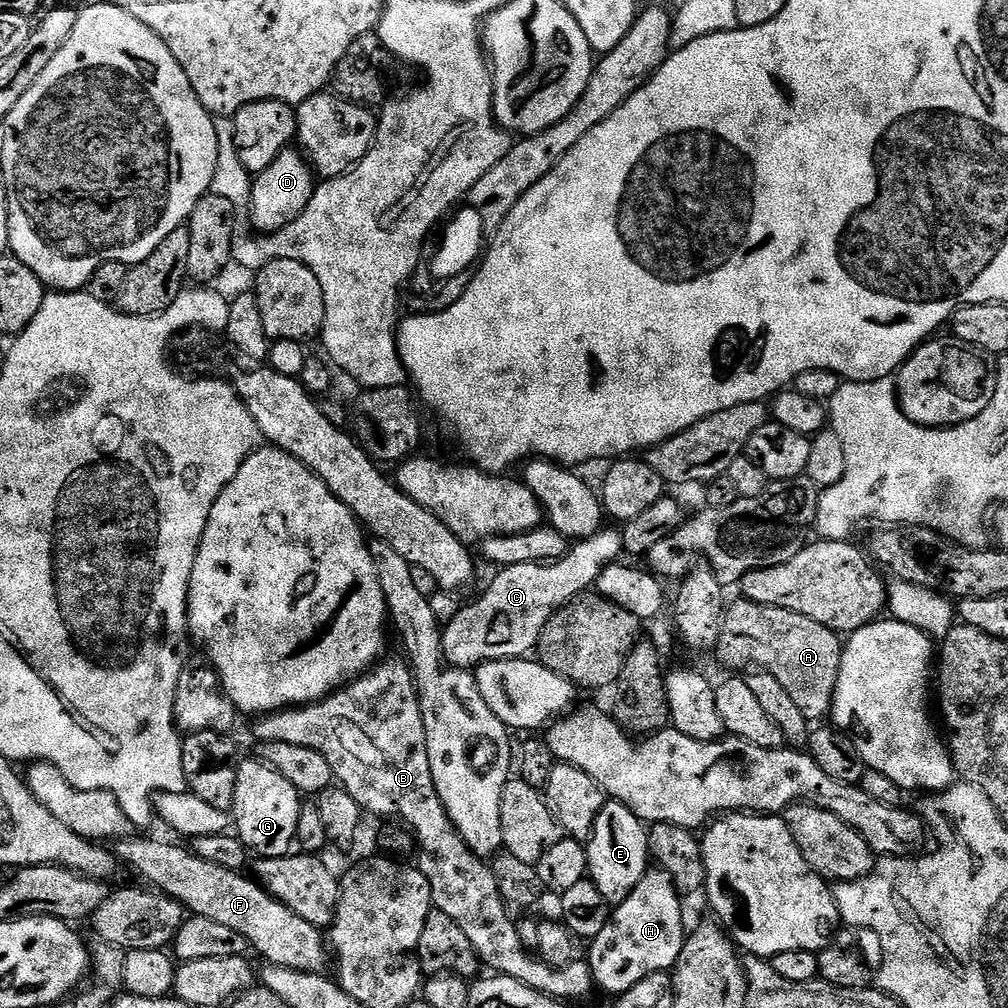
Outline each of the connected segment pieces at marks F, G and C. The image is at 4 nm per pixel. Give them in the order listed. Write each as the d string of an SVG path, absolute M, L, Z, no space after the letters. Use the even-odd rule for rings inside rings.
M133 834L125 840L115 841L114 855L121 865L133 868L155 891L163 892L172 900L177 900L191 915L211 918L246 938L249 949L261 956L261 961L286 970L323 973L330 964L330 948L321 929L315 928L306 918L296 916L290 906L268 895L255 879L244 877L243 871L226 870L214 862L206 862L187 847L179 848L176 844L163 844L160 840L151 840L148 836Z
M256 758L245 759L238 770L234 802L230 809L235 835L249 853L265 860L289 855L296 843L301 803L302 793L294 786L290 786L290 782L286 782L286 778L278 774L278 770L260 763Z
M608 526L590 538L573 543L563 558L554 560L551 564L523 564L499 569L495 573L497 576L493 578L492 585L473 604L466 605L449 624L447 621L443 625L444 663L453 668L472 670L491 660L515 660L527 657L531 653L528 651L531 648L533 651L539 645L542 630L546 622L550 622L552 615L576 596L589 591L608 565L617 563L621 559L623 552L624 543L620 532Z

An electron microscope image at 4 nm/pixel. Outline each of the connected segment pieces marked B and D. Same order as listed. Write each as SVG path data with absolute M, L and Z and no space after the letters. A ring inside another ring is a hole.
M381 659L364 675L357 676L316 704L286 708L282 712L270 712L259 717L252 728L257 741L290 742L290 746L306 746L310 750L318 750L318 754L330 762L335 783L348 791L350 798L358 802L361 810L372 816L397 816L401 820L397 821L410 830L414 837L415 863L420 872L426 874L426 882L430 882L435 911L446 914L446 918L462 926L466 938L470 938L470 946L474 946L480 955L481 965L485 969L492 968L488 970L514 978L530 986L530 990L546 994L551 1000L567 1002L586 999L594 992L594 968L587 959L578 958L565 968L551 968L522 946L516 920L508 917L509 905L500 896L498 882L492 876L491 867L468 849L450 822L442 806L442 798L438 798L438 790L434 790L434 774L430 774L430 754L426 750L426 726L422 722L420 698L411 667L403 659L388 659Z
M289 146L285 152L278 154L266 170L255 173L252 182L252 224L260 234L278 234L286 226L290 226L304 213L318 180L314 169L307 159L295 147Z

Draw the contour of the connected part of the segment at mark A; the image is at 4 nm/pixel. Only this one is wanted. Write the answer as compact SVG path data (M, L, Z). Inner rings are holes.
M736 598L736 601L727 605L722 622L722 634L716 643L714 656L717 656L728 670L747 669L755 666L761 672L774 674L782 686L786 686L786 691L790 693L790 698L806 714L809 722L820 722L829 715L834 702L834 690L838 686L838 670L840 669L840 654L842 651L842 640L835 632L831 632L822 622L814 622L814 618L806 618L806 614L794 614L794 610L782 610L774 606L762 606L758 602L750 602L743 598Z

